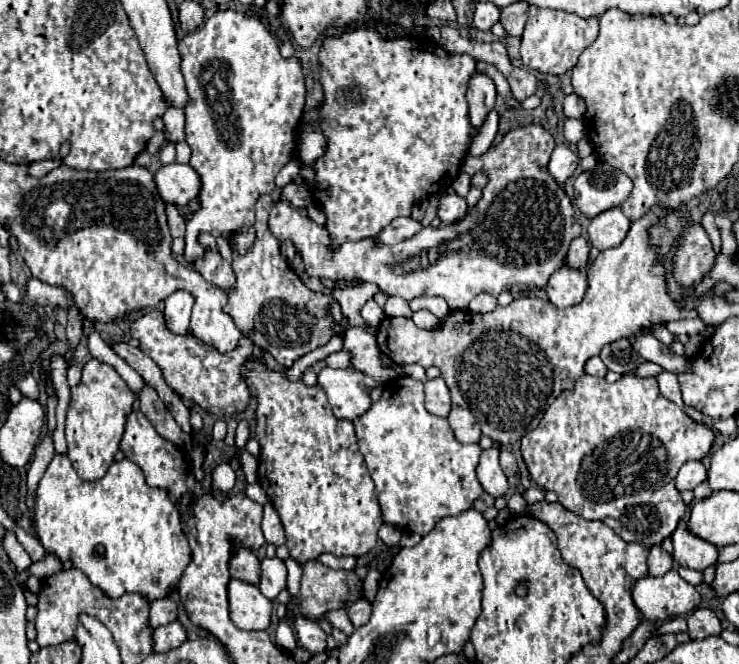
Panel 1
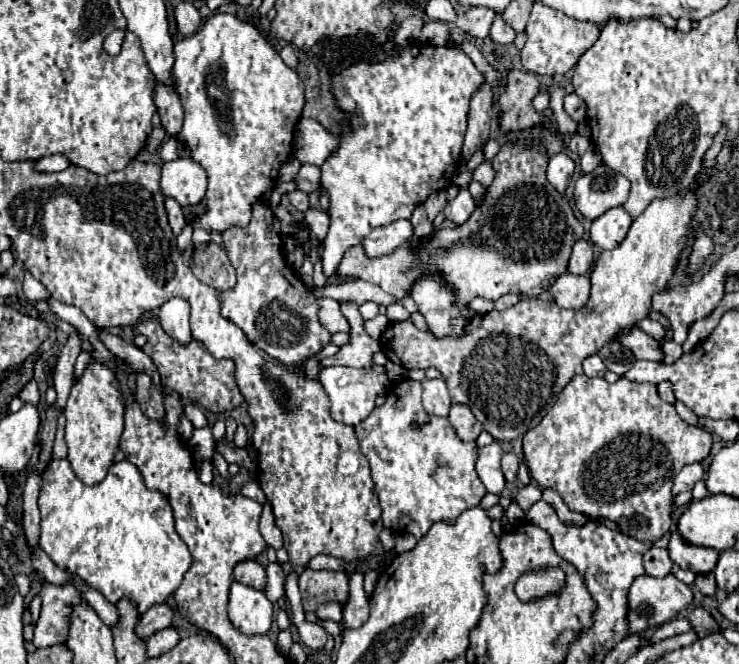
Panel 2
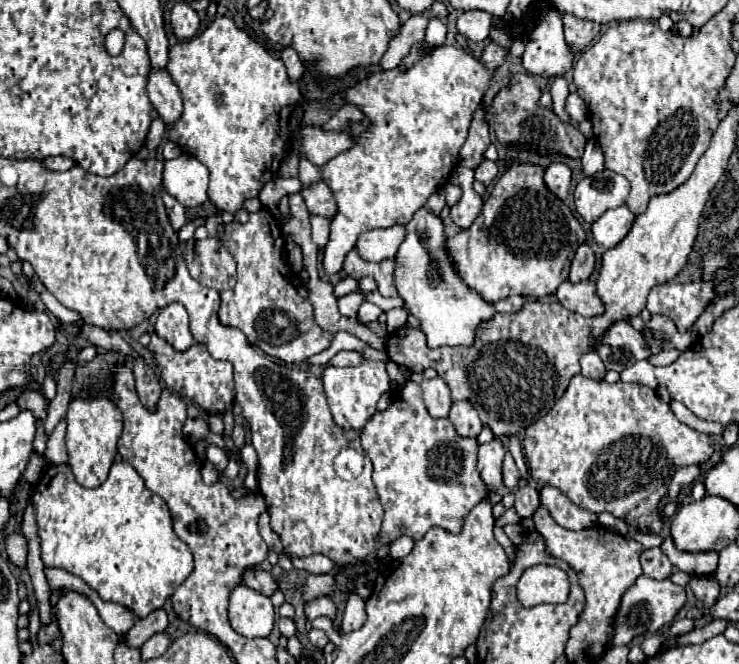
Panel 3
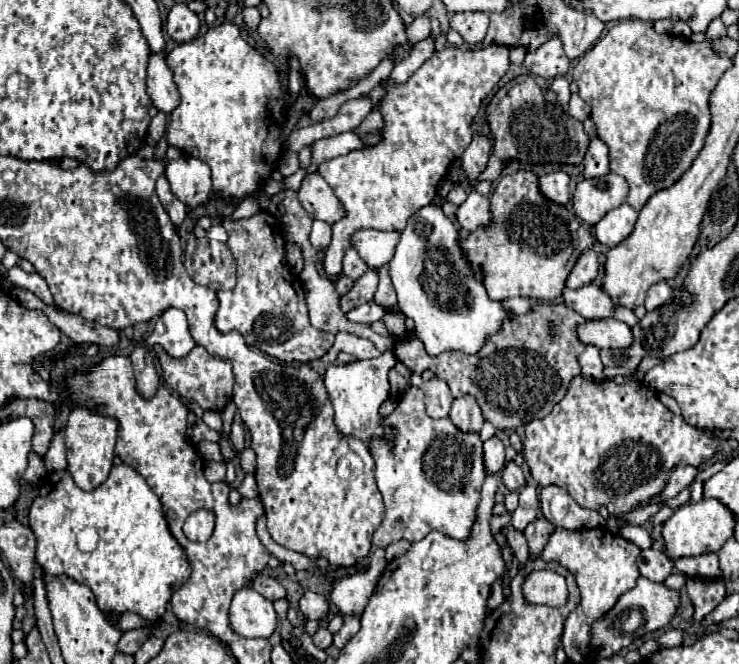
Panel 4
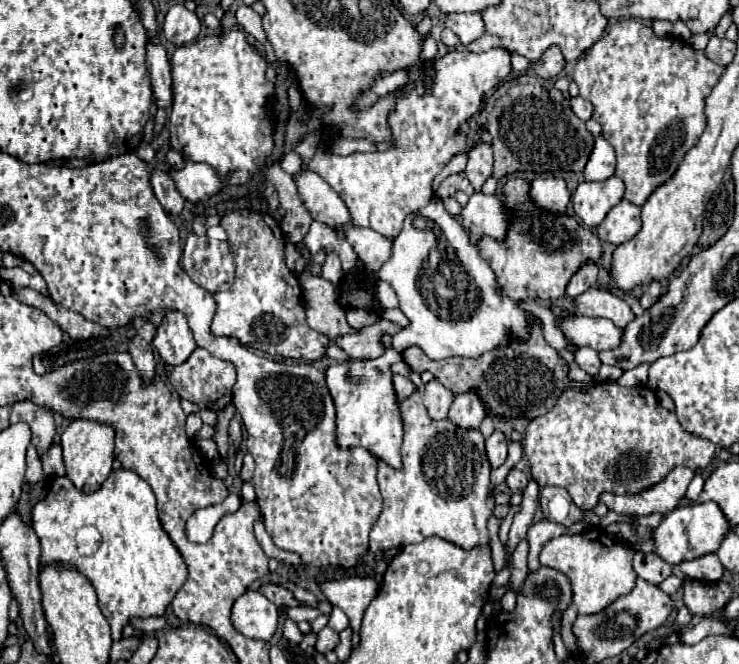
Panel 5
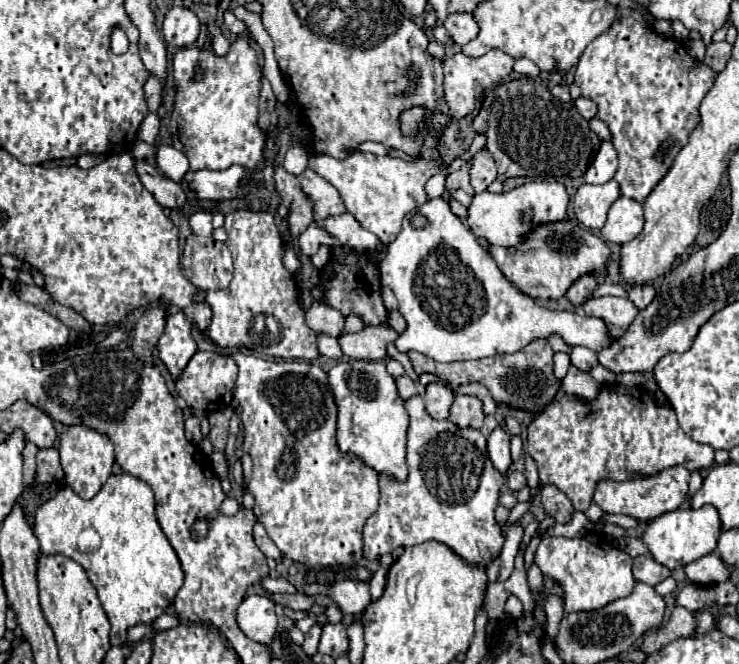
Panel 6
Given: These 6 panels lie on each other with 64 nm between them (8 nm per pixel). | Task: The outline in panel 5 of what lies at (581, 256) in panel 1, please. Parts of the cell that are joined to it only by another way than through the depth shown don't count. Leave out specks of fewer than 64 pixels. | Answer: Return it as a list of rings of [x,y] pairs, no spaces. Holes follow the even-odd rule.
[[[584,264],[584,268],[580,268],[580,272],[576,272],[576,276],[572,276],[572,280],[566,288],[566,294],[570,298],[584,294],[586,290],[596,286],[596,276],[598,276],[598,266],[596,264]]]

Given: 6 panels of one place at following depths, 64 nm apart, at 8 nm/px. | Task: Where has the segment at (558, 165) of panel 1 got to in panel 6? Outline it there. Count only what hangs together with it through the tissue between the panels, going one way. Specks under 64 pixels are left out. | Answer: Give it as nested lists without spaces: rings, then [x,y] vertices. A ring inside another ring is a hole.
[[[542,179],[533,180],[504,194],[492,194],[488,190],[476,194],[468,208],[468,226],[476,238],[484,238],[492,246],[510,248],[524,244],[526,238],[534,234],[540,224],[566,220],[566,208],[568,194],[563,184]]]

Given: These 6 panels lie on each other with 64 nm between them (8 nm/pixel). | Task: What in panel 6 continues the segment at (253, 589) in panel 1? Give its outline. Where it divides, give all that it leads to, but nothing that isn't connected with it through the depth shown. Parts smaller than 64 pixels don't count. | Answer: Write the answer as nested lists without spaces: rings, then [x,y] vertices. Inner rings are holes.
[[[250,594],[238,608],[238,626],[254,642],[270,644],[276,634],[274,602],[268,596]]]

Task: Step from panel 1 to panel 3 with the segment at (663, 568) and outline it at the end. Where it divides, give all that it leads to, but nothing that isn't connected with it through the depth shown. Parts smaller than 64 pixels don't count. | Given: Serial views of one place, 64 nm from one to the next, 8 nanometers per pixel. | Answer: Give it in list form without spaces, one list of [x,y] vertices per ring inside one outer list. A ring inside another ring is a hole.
[[[660,548],[644,550],[642,556],[640,556],[640,562],[642,562],[644,576],[648,576],[648,578],[664,580],[664,578],[670,578],[670,574],[672,574],[672,564],[670,564],[668,556],[664,556],[664,552]]]

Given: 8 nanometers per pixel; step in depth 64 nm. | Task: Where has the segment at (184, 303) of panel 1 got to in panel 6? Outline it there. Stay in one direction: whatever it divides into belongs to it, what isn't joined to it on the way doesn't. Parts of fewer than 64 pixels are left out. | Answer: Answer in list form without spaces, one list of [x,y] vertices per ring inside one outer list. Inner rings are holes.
[[[176,312],[166,318],[166,328],[156,348],[160,352],[160,360],[166,364],[172,378],[178,380],[196,352],[196,342],[190,334],[190,322],[184,312]]]

